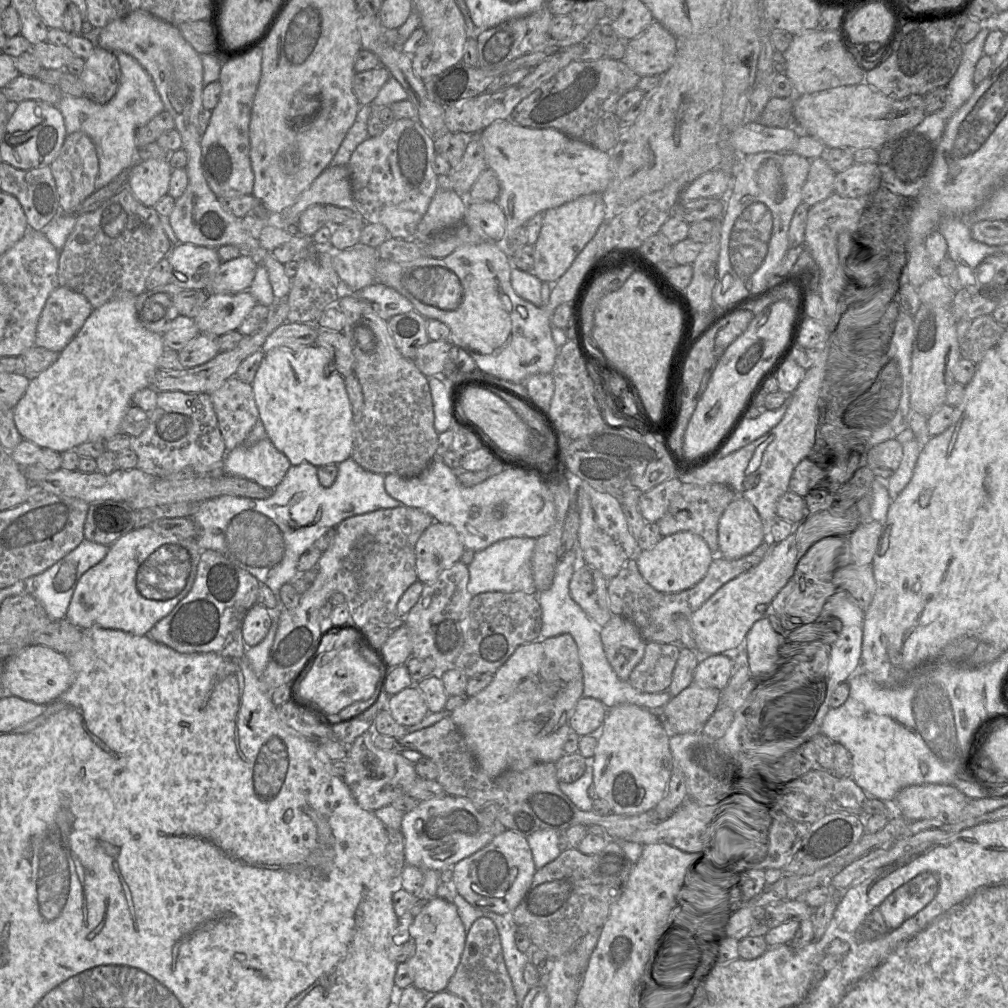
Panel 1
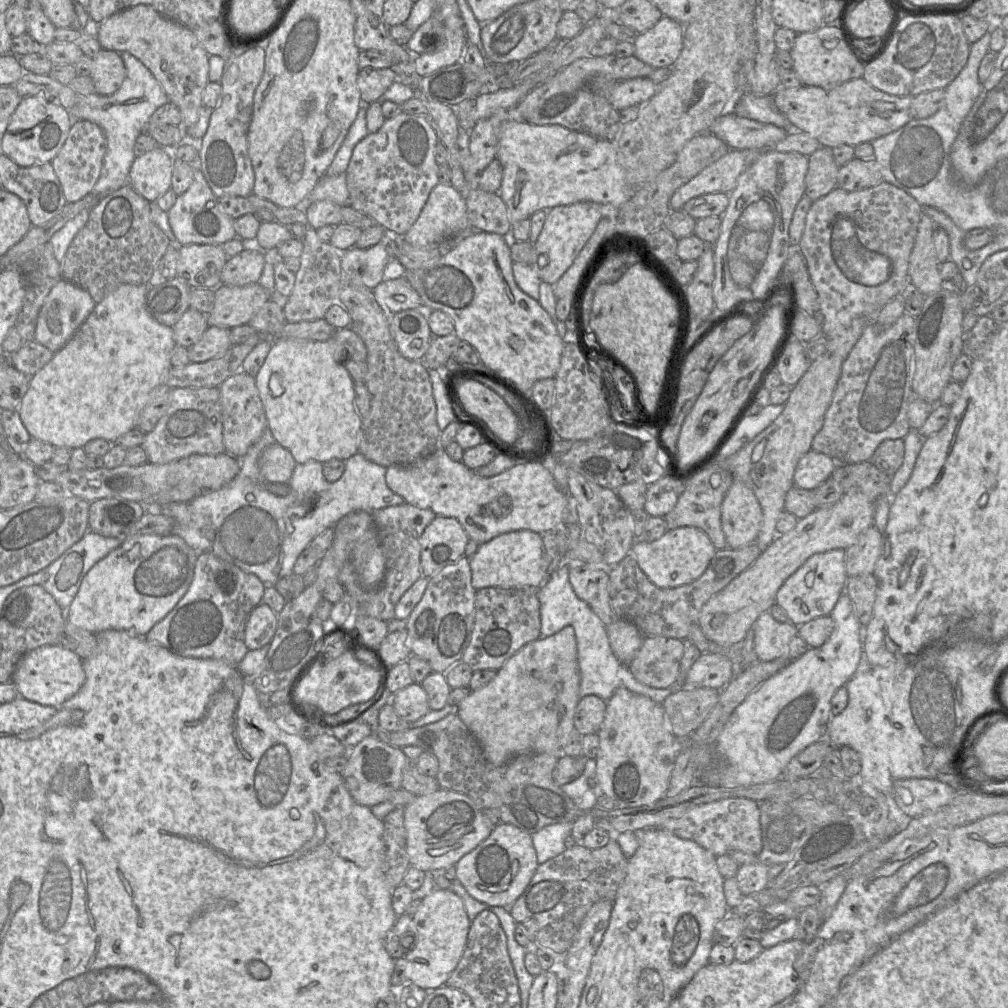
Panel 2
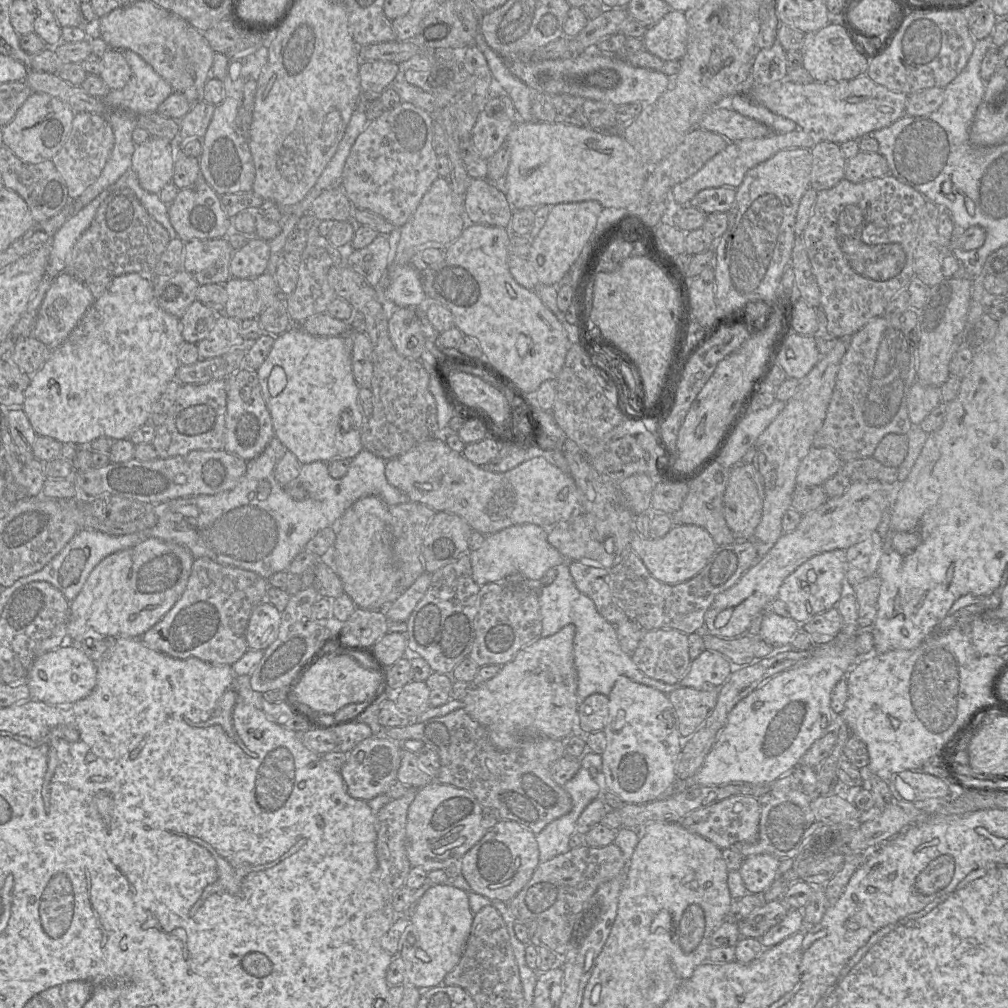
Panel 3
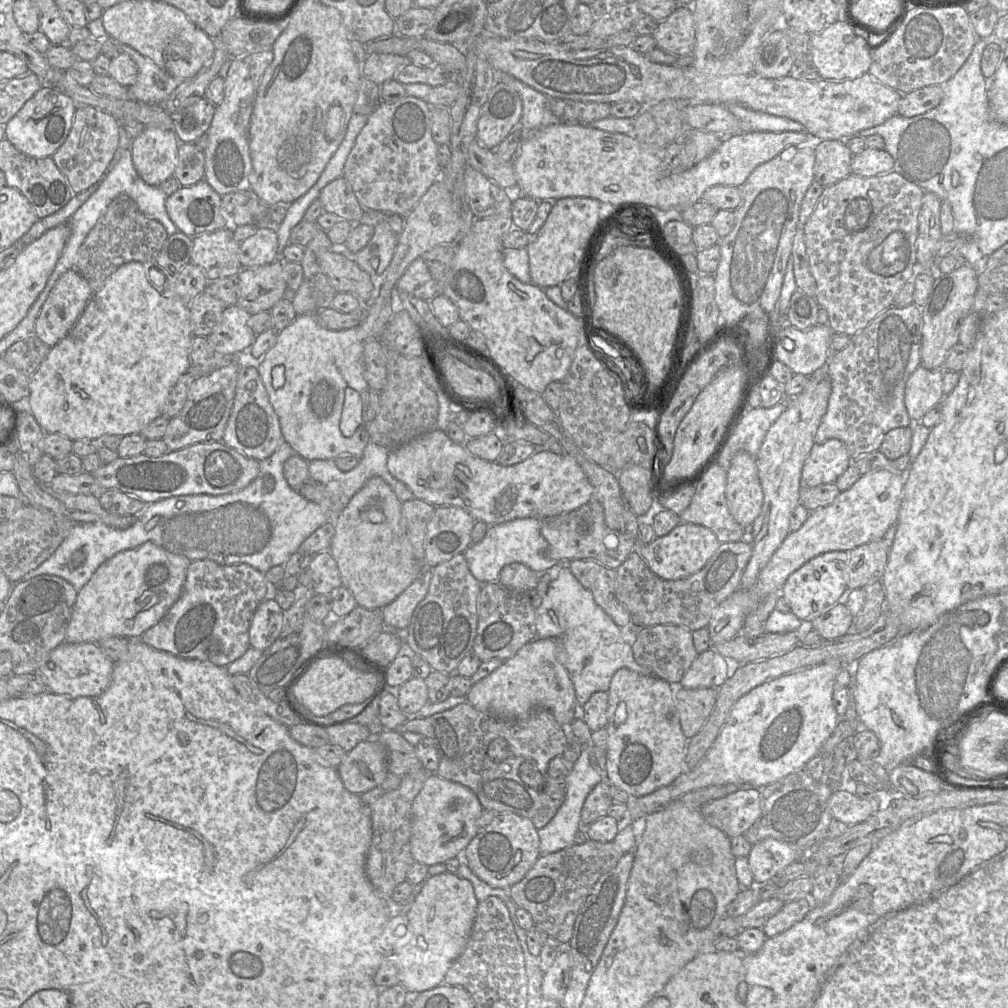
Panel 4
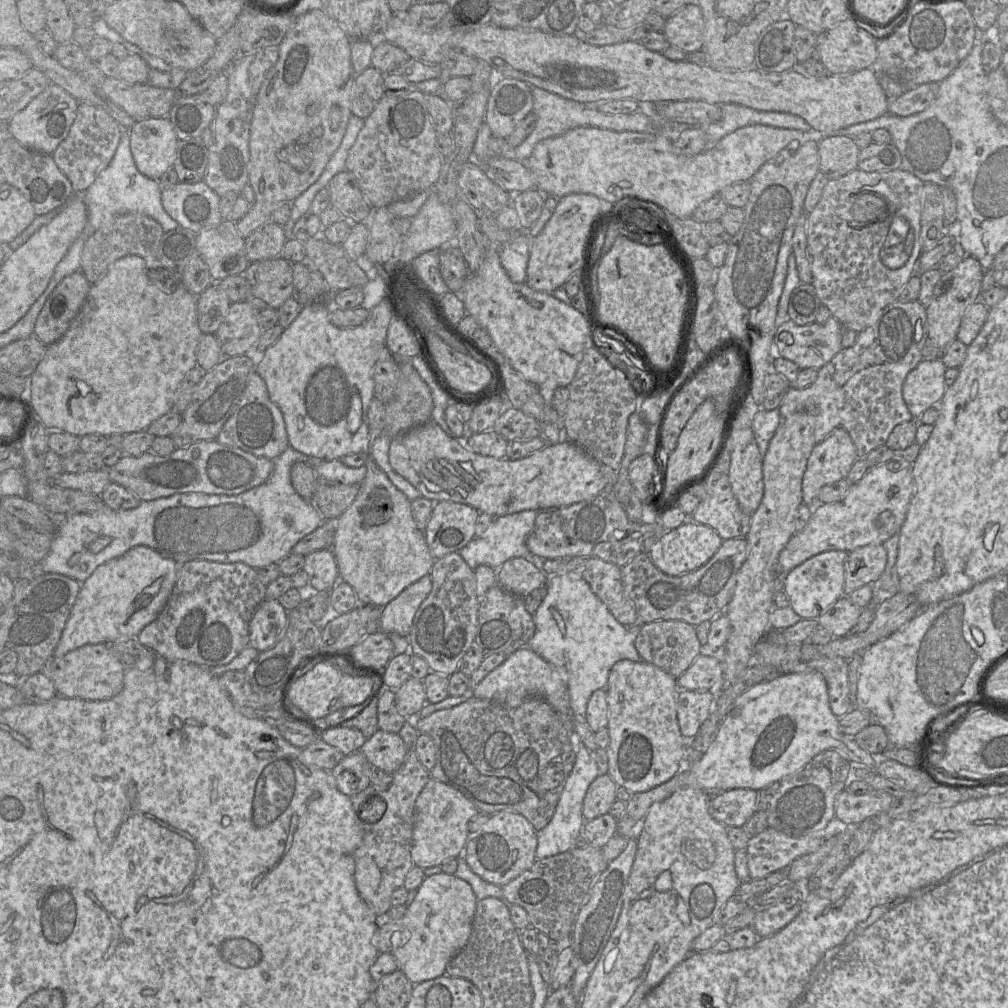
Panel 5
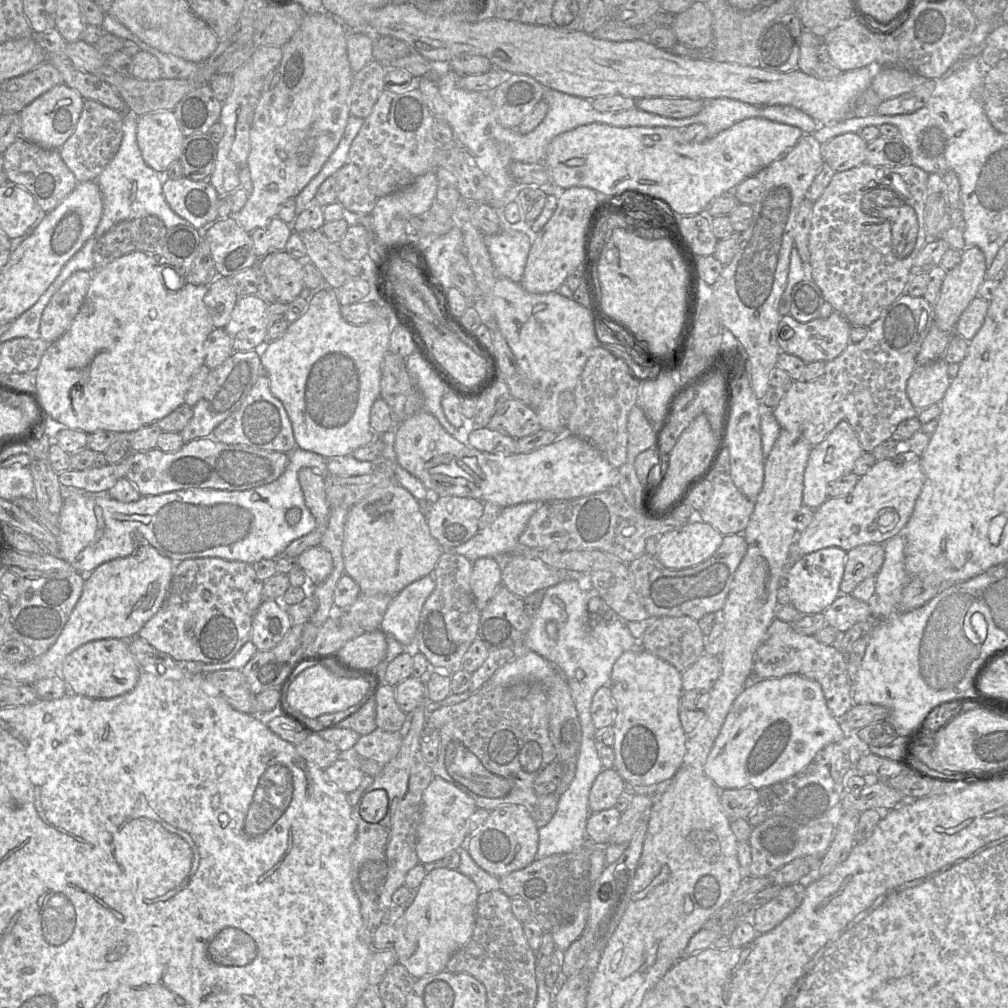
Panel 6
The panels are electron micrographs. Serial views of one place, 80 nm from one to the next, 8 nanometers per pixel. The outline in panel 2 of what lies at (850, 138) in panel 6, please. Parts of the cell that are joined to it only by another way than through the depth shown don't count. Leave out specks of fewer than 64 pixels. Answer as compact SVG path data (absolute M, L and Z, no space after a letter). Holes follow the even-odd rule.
M821 146L808 156L808 171L805 176L805 195L815 201L837 187L839 168L833 148Z

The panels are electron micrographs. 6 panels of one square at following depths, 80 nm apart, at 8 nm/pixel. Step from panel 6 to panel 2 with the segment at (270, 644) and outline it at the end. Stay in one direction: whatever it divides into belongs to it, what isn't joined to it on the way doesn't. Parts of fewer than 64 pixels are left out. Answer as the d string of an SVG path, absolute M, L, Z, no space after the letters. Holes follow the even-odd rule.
M267 604L254 607L245 626L245 645L248 650L256 650L269 644L275 634L278 615Z

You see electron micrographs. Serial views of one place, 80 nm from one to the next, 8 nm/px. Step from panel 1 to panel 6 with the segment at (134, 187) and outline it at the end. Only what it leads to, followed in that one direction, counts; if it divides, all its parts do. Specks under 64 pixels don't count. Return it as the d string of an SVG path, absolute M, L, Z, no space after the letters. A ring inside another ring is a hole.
M159 110L138 118L137 143L145 163L159 173L179 160L183 136L175 114Z

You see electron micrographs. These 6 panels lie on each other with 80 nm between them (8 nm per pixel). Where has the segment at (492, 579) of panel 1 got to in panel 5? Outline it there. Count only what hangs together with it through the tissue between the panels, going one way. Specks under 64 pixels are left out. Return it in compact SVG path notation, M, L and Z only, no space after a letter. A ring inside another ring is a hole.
M524 510L494 517L486 531L481 536L474 537L458 553L473 570L482 564L498 570L505 561L515 557L523 557L542 570L542 562L545 559L532 554L526 545L526 540L533 530L536 515L535 510Z

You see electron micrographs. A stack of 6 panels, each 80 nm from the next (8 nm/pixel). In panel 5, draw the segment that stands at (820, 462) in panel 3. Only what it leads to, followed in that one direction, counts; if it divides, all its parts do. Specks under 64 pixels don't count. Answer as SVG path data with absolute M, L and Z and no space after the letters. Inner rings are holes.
M838 427L815 444L807 459L802 477L802 503L814 507L819 490L846 478L858 458L856 447L848 432Z

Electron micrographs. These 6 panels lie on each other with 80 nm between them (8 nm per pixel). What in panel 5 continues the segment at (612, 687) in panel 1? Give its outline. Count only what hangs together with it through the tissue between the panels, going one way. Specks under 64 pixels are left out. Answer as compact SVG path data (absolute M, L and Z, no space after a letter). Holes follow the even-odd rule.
M579 570L552 577L547 582L547 594L533 614L535 633L527 646L550 664L556 666L560 673L567 676L571 714L575 721L585 722L587 703L597 689L606 689L612 666L619 660L641 661L635 647L635 637L628 628L621 624L608 607L591 590Z

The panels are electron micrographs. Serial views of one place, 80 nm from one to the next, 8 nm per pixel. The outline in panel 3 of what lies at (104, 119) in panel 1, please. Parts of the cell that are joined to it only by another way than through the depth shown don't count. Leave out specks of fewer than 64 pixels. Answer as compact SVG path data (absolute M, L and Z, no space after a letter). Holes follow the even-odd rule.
M127 49L121 50L121 53L130 66L131 77L122 89L110 90L102 98L106 107L106 112L102 116L105 117L113 129L115 143L99 178L87 187L78 198L70 200L73 201L74 213L80 211L100 193L112 186L127 170L131 169L132 155L136 147L132 139L132 133L138 126L138 116L156 112L158 107L174 92L171 85L138 54Z

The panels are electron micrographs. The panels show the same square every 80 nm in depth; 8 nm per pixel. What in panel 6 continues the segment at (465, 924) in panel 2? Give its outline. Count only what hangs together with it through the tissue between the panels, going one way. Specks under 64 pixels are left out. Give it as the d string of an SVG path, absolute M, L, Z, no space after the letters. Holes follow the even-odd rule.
M440 867L426 873L413 903L393 924L396 929L396 941L393 950L397 962L402 964L414 979L437 974L446 970L451 956L462 948L471 938L476 921L476 908L479 891L476 884L456 869Z

